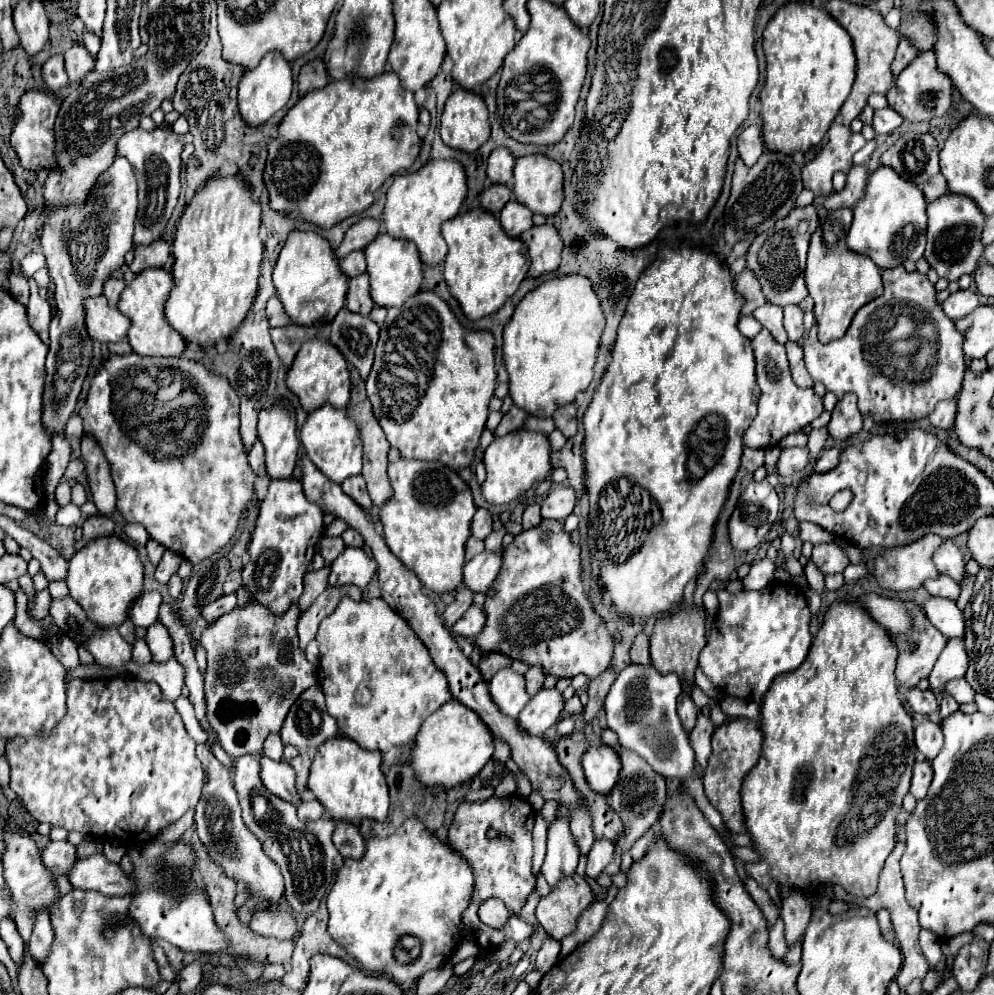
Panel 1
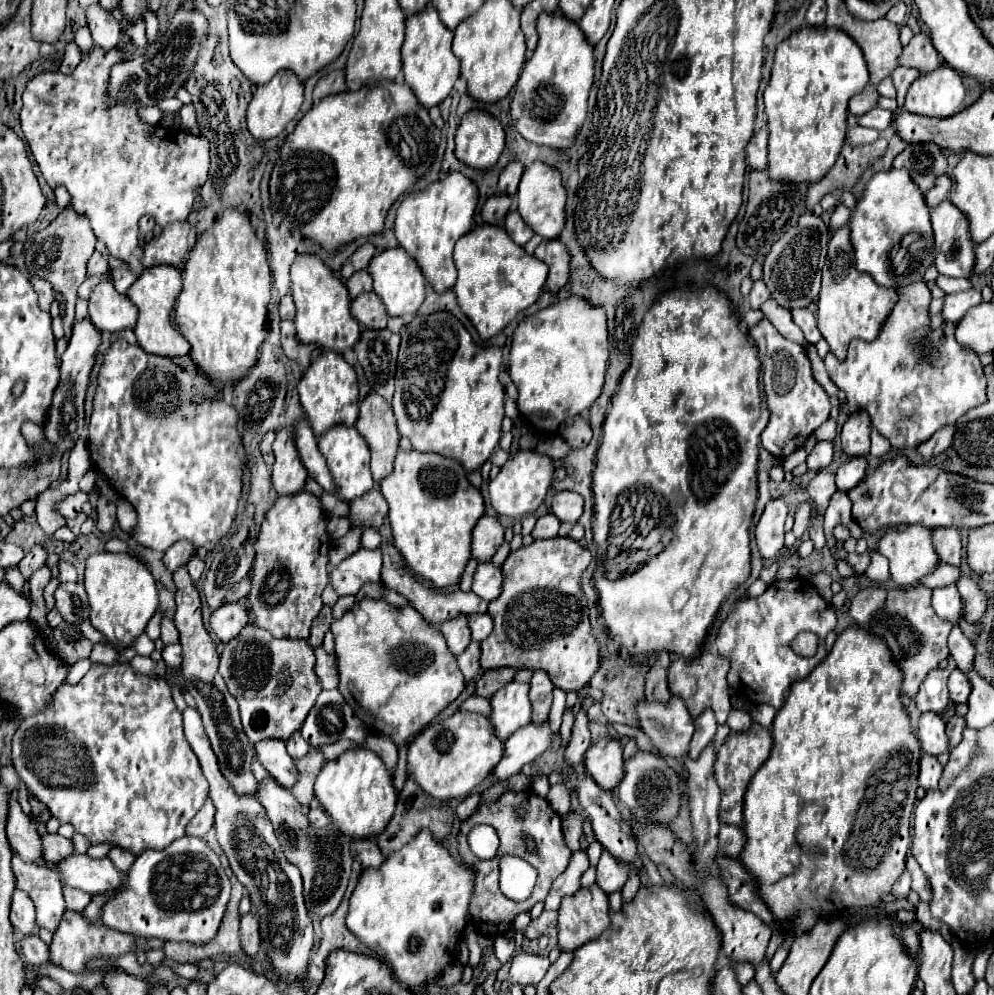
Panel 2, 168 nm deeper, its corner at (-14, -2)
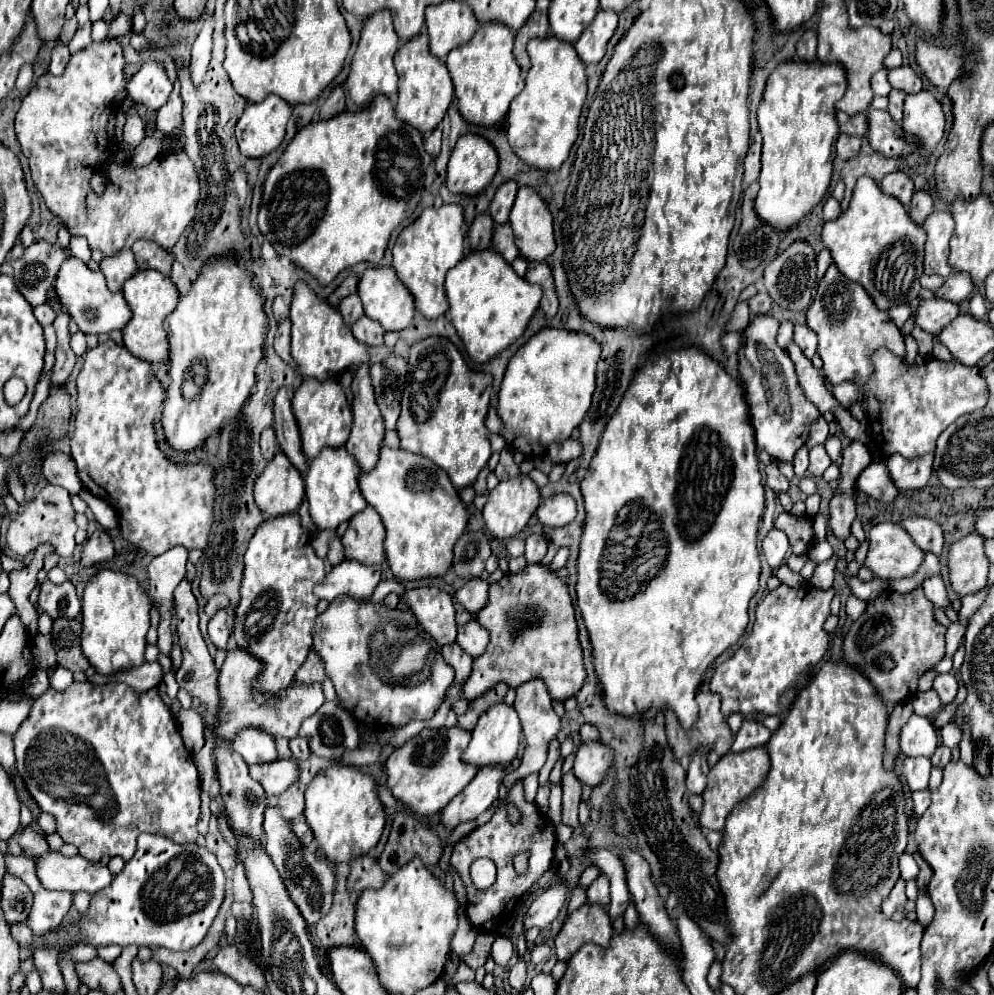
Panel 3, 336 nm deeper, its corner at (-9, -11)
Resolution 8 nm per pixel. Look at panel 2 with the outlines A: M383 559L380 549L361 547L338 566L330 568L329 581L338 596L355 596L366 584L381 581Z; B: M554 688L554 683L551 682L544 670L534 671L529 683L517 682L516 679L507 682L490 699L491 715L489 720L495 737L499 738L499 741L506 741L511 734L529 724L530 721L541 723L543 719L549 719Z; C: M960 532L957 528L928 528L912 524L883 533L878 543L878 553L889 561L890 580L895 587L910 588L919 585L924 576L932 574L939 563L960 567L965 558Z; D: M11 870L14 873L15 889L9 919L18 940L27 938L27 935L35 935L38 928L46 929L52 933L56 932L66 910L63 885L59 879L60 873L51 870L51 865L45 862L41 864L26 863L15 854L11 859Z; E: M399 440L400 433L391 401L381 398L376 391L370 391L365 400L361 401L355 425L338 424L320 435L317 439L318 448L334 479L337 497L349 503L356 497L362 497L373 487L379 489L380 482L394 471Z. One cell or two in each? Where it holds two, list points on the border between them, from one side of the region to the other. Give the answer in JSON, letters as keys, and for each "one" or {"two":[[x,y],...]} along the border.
{"A":"one","B":{"two":[[529,683],[528,696],[531,706],[531,720]]},"C":{"two":[[934,529],[932,545],[941,562]]},"D":{"two":[[15,889],[23,890],[32,902],[35,923],[38,927]]},"E":{"two":[[355,425],[357,431],[365,439],[370,452],[370,472],[375,486]]}}

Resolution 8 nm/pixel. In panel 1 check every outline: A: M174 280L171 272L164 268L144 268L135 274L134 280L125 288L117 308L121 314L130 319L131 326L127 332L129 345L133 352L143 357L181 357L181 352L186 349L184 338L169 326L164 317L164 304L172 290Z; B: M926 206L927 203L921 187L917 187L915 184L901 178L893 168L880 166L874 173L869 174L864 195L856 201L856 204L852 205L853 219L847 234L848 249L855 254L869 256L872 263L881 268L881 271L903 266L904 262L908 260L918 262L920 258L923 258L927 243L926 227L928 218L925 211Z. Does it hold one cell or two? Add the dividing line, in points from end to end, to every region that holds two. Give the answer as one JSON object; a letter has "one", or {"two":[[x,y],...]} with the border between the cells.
{"A":"one","B":"one"}

